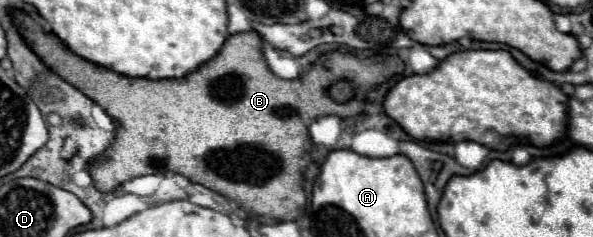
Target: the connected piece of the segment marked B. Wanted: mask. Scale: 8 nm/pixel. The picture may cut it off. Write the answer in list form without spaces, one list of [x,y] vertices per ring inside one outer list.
[[[19,17],[19,19],[17,19],[17,29],[19,29],[19,33],[23,35],[25,43],[45,61],[47,67],[51,67],[51,69],[53,69],[57,75],[61,75],[67,83],[73,83],[73,87],[77,87],[83,95],[89,95],[89,99],[93,99],[95,103],[99,103],[99,105],[105,109],[105,113],[109,113],[109,115],[113,117],[113,121],[117,123],[119,131],[117,131],[117,135],[115,135],[115,143],[111,145],[109,151],[105,151],[105,155],[101,155],[101,157],[97,159],[97,163],[95,163],[95,161],[91,163],[91,177],[93,177],[93,183],[95,183],[95,187],[97,187],[99,191],[103,191],[103,193],[111,193],[111,191],[117,189],[123,181],[135,179],[135,177],[139,177],[139,175],[173,171],[173,173],[181,173],[181,175],[189,177],[189,179],[195,181],[195,183],[201,183],[201,185],[209,187],[211,191],[215,191],[215,193],[219,193],[219,195],[225,195],[227,199],[237,201],[241,207],[249,209],[251,215],[269,217],[269,219],[273,219],[273,221],[295,221],[299,215],[303,215],[305,205],[307,205],[305,191],[303,191],[303,187],[299,187],[299,185],[301,185],[301,173],[303,173],[303,169],[289,171],[289,173],[281,173],[285,161],[291,159],[291,157],[297,157],[297,165],[301,163],[301,159],[303,159],[303,163],[309,163],[309,161],[311,161],[311,159],[309,159],[309,153],[311,153],[313,141],[311,141],[311,137],[309,137],[309,125],[311,125],[317,117],[321,117],[321,115],[355,117],[355,115],[361,115],[361,113],[363,113],[363,105],[365,105],[365,93],[363,93],[363,89],[361,89],[361,95],[353,97],[353,99],[357,99],[357,101],[337,103],[337,101],[333,101],[333,99],[327,95],[327,89],[317,87],[313,81],[307,81],[307,83],[303,83],[301,79],[285,81],[285,79],[279,79],[277,75],[273,75],[273,73],[269,71],[269,67],[267,67],[267,61],[263,59],[263,39],[261,39],[255,31],[229,35],[229,39],[227,39],[225,45],[221,47],[221,51],[219,51],[211,61],[203,63],[203,65],[201,65],[195,73],[191,73],[189,77],[165,79],[165,81],[149,81],[149,79],[145,78],[125,77],[125,75],[119,75],[119,73],[115,73],[115,71],[109,71],[109,69],[105,69],[105,67],[101,67],[101,65],[95,65],[95,63],[91,63],[91,61],[81,59],[81,57],[75,55],[71,49],[67,49],[65,43],[63,43],[55,33],[47,33],[47,31],[45,31],[39,23],[35,23],[31,17]]]

